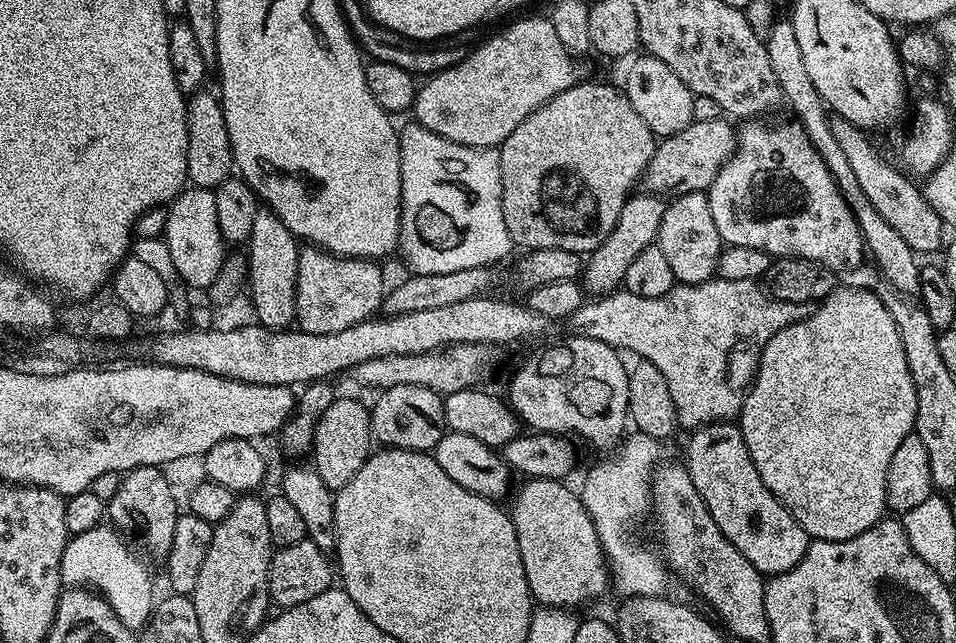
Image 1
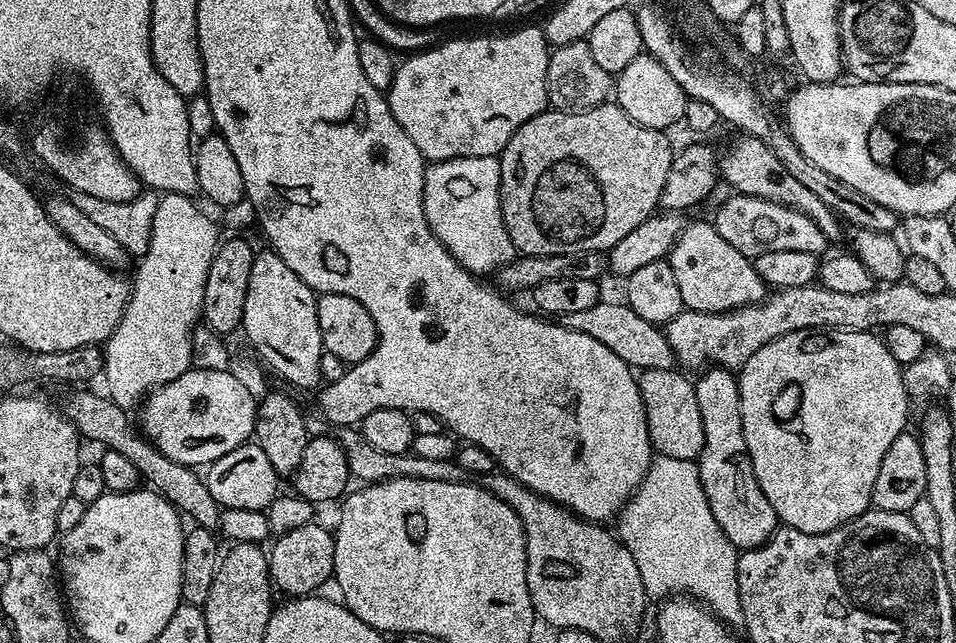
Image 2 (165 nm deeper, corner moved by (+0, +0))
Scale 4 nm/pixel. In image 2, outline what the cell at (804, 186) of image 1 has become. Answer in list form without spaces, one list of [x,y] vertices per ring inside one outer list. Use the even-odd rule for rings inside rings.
[[[732,194],[729,197],[717,210],[714,223],[718,234],[722,234],[722,238],[726,238],[726,242],[743,256],[754,258],[758,254],[770,254],[770,250],[802,250],[819,257],[825,251],[823,248],[829,247],[829,240],[814,222],[810,222],[810,218],[806,218],[806,214],[757,196]]]

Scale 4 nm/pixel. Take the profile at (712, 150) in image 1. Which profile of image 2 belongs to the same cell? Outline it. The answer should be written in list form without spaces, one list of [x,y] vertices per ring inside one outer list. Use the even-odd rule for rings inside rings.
[[[740,134],[736,138],[737,140],[725,152],[719,153],[719,179],[723,183],[725,180],[732,187],[733,193],[741,196],[757,196],[771,201],[772,204],[790,206],[794,210],[806,214],[806,218],[810,218],[810,222],[814,222],[814,226],[818,226],[818,230],[822,230],[822,234],[829,242],[836,242],[840,236],[841,217],[826,206],[809,187],[802,186],[802,183],[798,182],[798,179],[794,178],[785,166],[782,166],[781,162],[775,158],[774,150],[770,145],[753,136]]]

